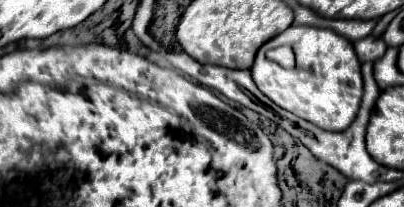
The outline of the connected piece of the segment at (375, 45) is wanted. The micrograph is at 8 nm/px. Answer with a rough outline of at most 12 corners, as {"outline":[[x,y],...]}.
{"outline":[[383,38],[355,42],[361,62],[375,62],[387,50]]}

